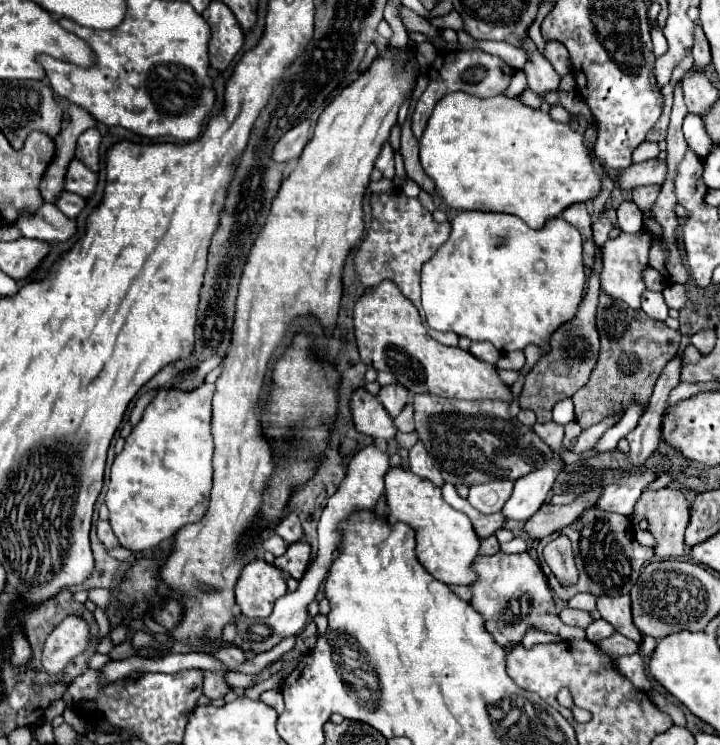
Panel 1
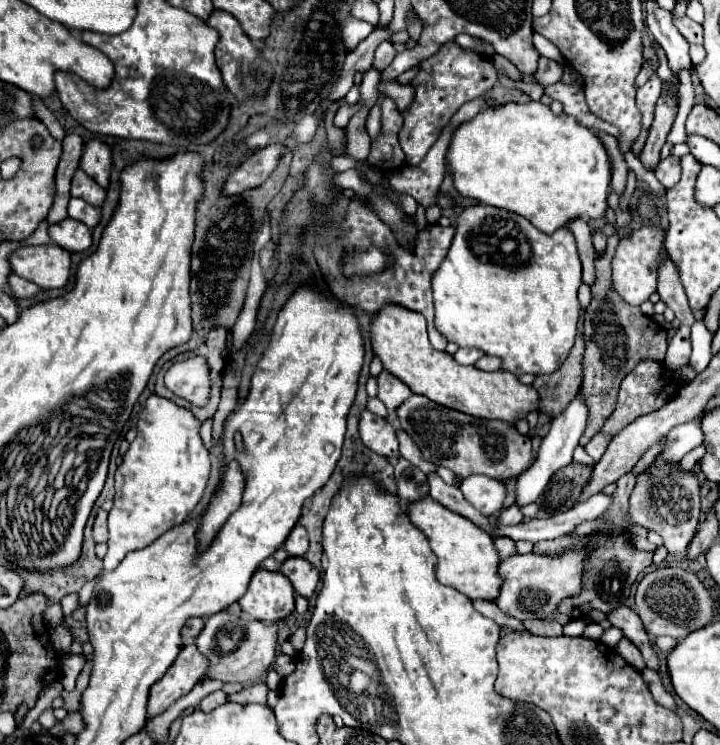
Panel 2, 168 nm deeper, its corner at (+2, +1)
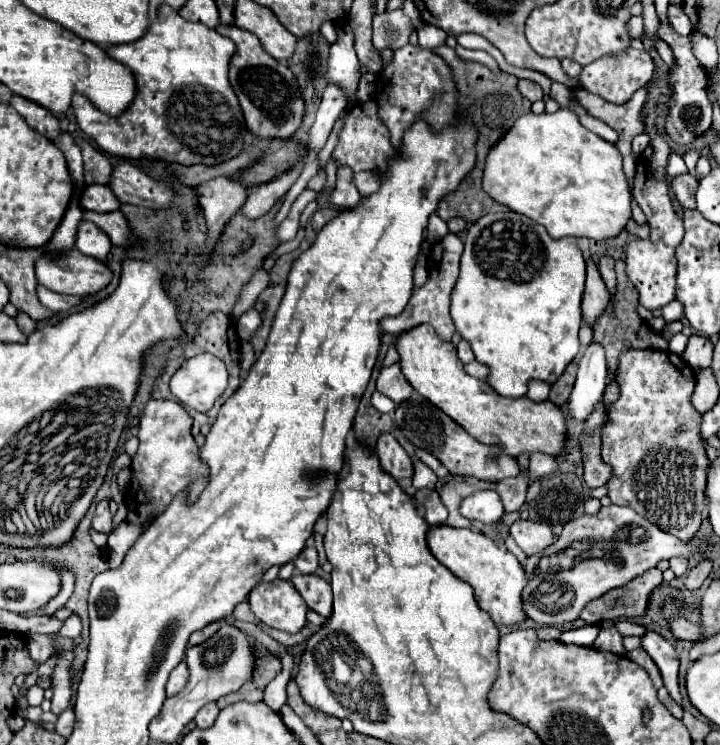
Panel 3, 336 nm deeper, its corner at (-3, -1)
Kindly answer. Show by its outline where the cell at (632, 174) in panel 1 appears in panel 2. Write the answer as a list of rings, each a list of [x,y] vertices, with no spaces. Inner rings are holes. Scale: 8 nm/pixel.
[[[668,156],[668,158],[660,160],[660,164],[656,168],[656,178],[660,180],[660,184],[666,190],[676,186],[676,182],[680,180],[680,174],[682,174],[682,170],[680,170],[680,158],[676,158],[676,156]]]

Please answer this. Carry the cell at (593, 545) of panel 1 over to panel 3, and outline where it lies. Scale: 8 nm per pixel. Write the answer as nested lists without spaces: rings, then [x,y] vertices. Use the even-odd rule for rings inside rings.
[[[651,568],[643,576],[633,578],[625,586],[613,588],[599,596],[597,600],[589,602],[583,612],[581,620],[587,624],[599,624],[603,620],[621,620],[621,618],[635,618],[645,614],[645,606],[649,600],[649,592],[663,582],[661,570]]]

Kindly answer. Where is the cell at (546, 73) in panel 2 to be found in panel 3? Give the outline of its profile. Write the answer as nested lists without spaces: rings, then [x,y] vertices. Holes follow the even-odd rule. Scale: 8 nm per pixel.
[[[519,80],[517,88],[519,88],[519,92],[521,92],[525,98],[529,98],[531,102],[543,98],[543,90],[541,90],[541,86],[535,84],[535,82],[531,82],[531,80]]]

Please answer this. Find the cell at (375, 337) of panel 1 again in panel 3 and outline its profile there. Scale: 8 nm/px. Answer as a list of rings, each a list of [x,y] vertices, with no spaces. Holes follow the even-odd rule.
[[[419,324],[409,332],[403,332],[399,338],[395,338],[395,348],[399,352],[401,372],[405,374],[407,382],[477,440],[485,444],[499,444],[511,456],[519,456],[521,452],[531,454],[537,450],[559,456],[565,448],[567,426],[565,416],[557,406],[553,406],[549,400],[533,402],[527,396],[505,398],[493,392],[485,380],[465,372],[461,360],[457,360],[455,346],[441,342],[431,324]]]

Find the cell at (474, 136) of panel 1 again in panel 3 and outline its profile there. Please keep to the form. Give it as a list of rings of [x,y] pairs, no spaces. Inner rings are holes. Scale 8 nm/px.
[[[565,108],[555,114],[527,112],[517,118],[513,128],[509,128],[487,154],[483,190],[499,204],[505,204],[513,212],[525,214],[533,222],[545,226],[551,238],[587,236],[593,240],[605,240],[617,236],[631,218],[631,190],[621,168],[617,146],[587,130],[579,118]]]

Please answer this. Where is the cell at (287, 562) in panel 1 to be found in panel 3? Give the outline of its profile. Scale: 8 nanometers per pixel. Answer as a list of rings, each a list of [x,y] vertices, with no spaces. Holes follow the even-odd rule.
[[[295,574],[291,576],[293,586],[303,596],[307,606],[321,616],[329,616],[331,612],[331,586],[317,574]]]

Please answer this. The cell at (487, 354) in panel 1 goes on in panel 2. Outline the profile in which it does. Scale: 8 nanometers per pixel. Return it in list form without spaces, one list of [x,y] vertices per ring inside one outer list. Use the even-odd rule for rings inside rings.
[[[458,348],[454,354],[454,360],[458,364],[474,364],[480,356],[484,356],[480,350],[472,350],[472,348]]]

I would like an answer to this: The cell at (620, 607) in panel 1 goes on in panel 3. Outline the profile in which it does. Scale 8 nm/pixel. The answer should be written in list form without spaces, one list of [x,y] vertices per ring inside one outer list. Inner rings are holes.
[[[647,630],[641,636],[641,648],[653,658],[653,662],[659,666],[665,688],[673,696],[677,704],[681,704],[681,694],[679,694],[679,682],[677,682],[677,672],[679,672],[679,658],[675,654],[675,648],[671,646],[669,640],[659,636],[657,632]]]

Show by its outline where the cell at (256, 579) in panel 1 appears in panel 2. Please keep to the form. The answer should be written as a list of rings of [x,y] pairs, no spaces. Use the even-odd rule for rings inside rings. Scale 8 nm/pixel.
[[[260,568],[252,576],[244,598],[240,598],[238,604],[254,620],[286,620],[294,614],[294,586],[284,574]]]

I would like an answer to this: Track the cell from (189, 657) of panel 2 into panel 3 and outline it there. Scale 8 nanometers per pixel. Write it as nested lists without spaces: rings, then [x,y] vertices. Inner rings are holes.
[[[181,662],[181,664],[171,672],[171,676],[169,676],[169,682],[167,682],[167,698],[177,696],[177,694],[185,688],[187,680],[189,680],[189,668],[187,668],[185,662]]]

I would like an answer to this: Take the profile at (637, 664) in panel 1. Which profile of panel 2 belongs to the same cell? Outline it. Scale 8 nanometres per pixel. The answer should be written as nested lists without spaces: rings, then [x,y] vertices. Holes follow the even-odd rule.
[[[646,668],[646,670],[642,670],[642,676],[644,676],[644,680],[646,680],[646,684],[648,684],[648,688],[650,688],[654,700],[656,700],[660,706],[664,706],[664,708],[672,708],[672,710],[678,708],[676,702],[674,702],[674,698],[666,692],[666,688],[664,688],[660,676],[658,676],[654,670]]]

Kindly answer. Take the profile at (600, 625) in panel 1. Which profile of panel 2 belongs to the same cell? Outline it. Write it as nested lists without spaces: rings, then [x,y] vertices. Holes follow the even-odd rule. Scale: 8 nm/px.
[[[612,626],[612,628],[604,630],[604,634],[602,634],[602,640],[600,640],[600,642],[602,642],[602,644],[606,644],[606,646],[610,646],[610,648],[614,648],[614,646],[622,640],[622,636],[624,636],[624,634],[622,634],[622,630]]]

